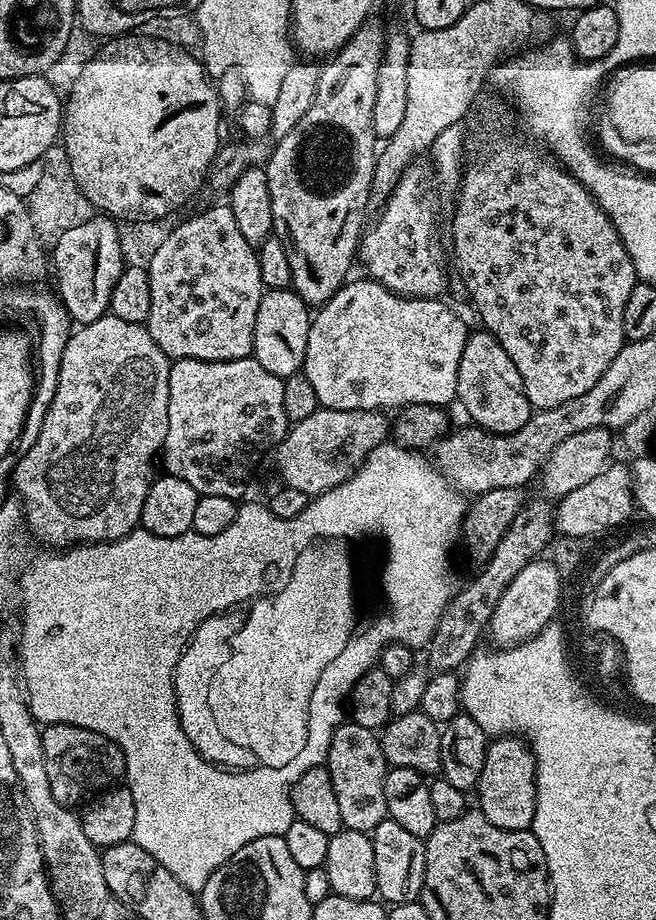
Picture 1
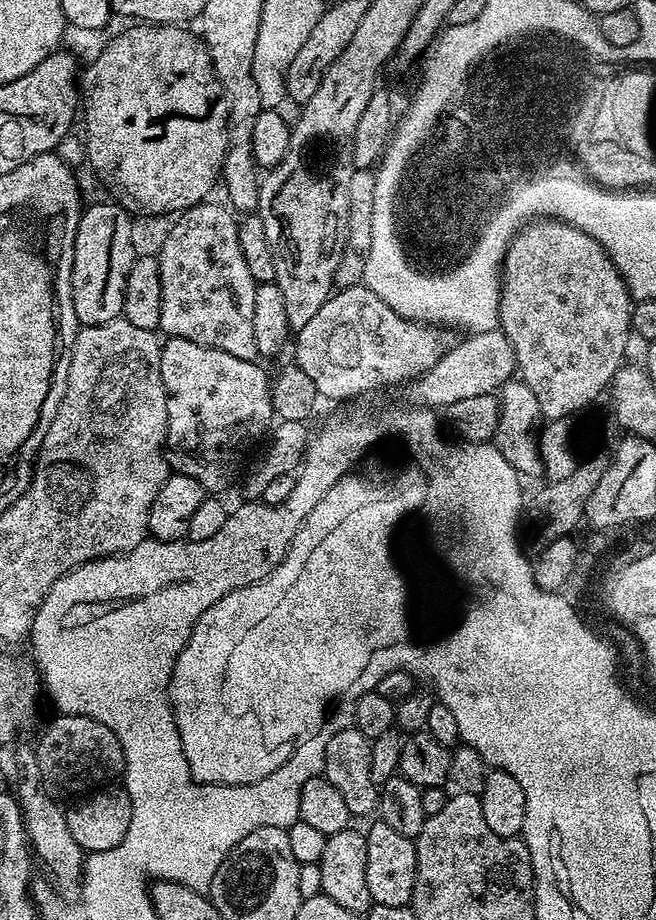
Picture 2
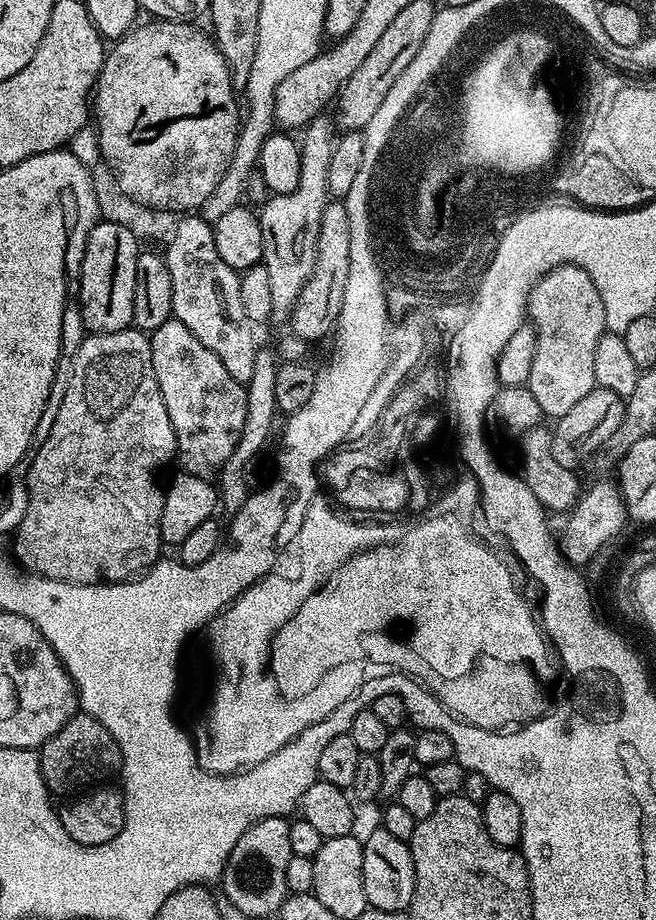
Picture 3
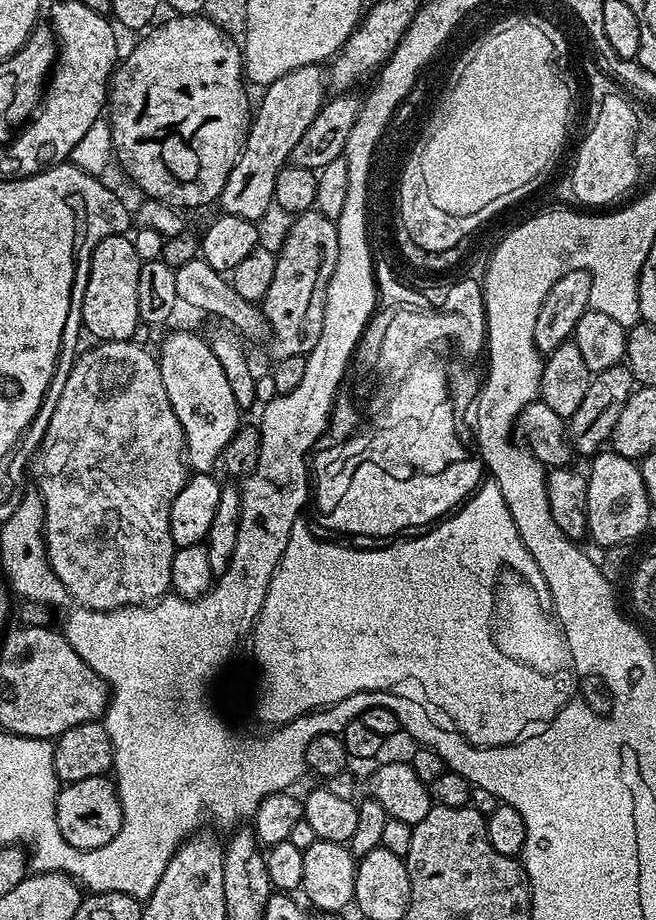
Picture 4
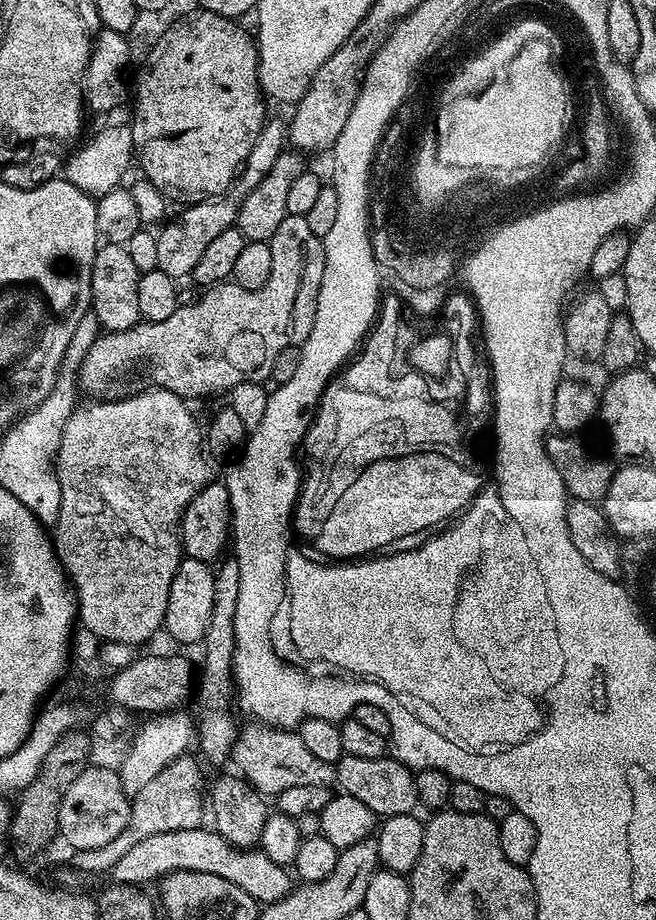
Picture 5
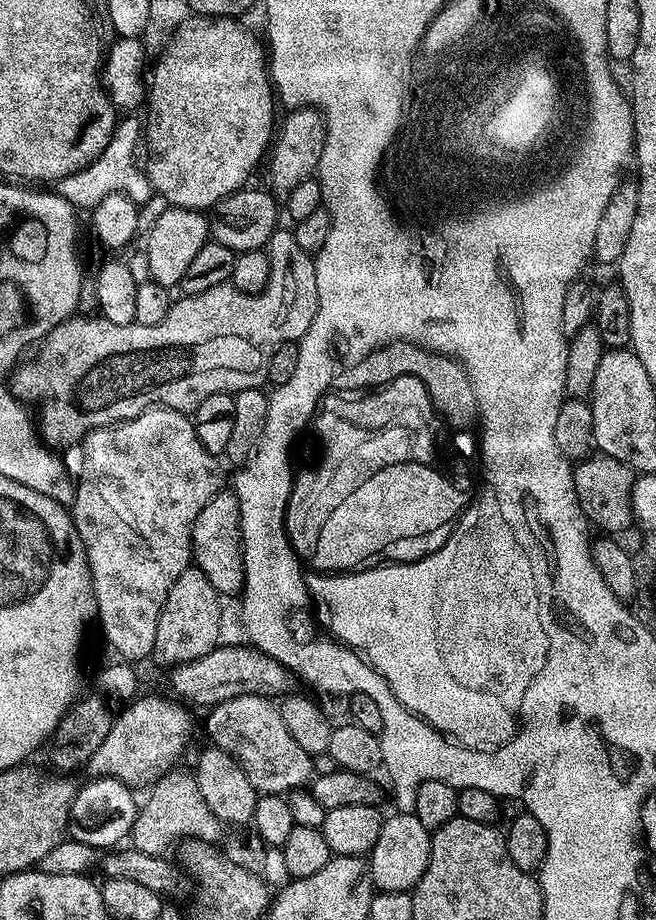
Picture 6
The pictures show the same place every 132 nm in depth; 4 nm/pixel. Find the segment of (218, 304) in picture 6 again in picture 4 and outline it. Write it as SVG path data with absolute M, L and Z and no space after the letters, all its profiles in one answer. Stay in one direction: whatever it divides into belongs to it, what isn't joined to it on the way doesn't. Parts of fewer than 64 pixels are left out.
M318 211L301 212L288 228L284 242L276 252L274 282L262 301L265 318L272 327L270 347L273 357L307 357L322 335L322 318L326 318L326 286L338 266L338 230L335 220Z

